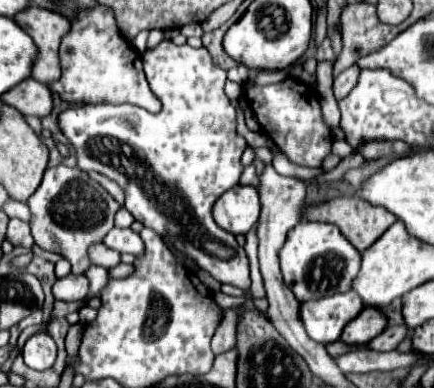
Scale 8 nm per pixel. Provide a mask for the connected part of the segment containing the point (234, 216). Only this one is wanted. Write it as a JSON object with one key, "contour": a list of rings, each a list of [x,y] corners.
{"contour":[[[237,185],[219,197],[213,209],[215,223],[233,233],[245,235],[259,219],[259,195],[253,185]]]}

